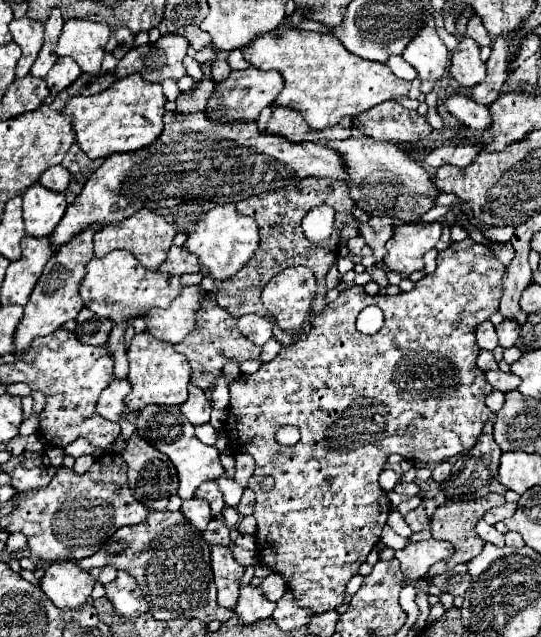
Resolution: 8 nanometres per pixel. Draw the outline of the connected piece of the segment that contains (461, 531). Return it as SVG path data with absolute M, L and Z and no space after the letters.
M491 493L485 496L485 498L477 498L477 500L449 500L449 502L441 504L441 506L435 510L433 518L431 518L431 534L433 534L433 538L437 538L437 540L449 542L449 544L455 548L455 552L453 552L453 556L451 556L449 560L443 560L443 562L433 564L433 566L429 568L429 576L443 574L445 570L449 570L449 566L457 566L457 564L461 564L461 562L469 562L471 558L475 558L475 556L483 550L483 544L485 544L485 542L483 542L481 538L477 538L473 526L477 524L477 520L479 520L489 508L501 506L505 502L503 495Z

